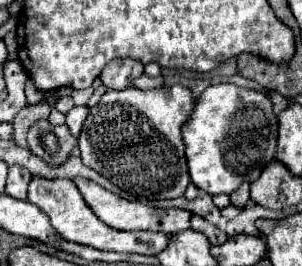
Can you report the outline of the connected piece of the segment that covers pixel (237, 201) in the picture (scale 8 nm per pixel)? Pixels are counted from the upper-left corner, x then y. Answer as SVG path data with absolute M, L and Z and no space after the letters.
M241 185L233 195L231 195L231 205L237 209L243 209L249 205L249 185Z

